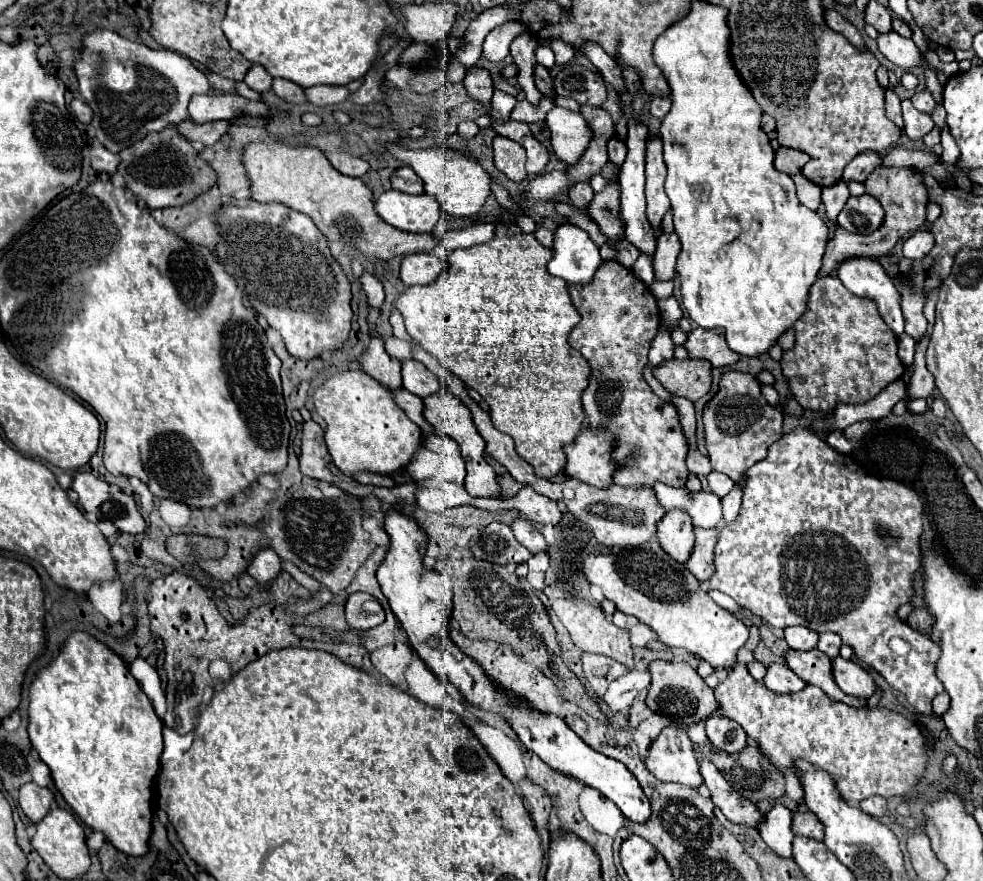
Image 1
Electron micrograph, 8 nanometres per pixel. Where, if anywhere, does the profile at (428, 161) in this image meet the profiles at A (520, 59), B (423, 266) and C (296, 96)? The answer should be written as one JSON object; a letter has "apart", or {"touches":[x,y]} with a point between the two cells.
{"A":"apart","B":"apart","C":"apart"}

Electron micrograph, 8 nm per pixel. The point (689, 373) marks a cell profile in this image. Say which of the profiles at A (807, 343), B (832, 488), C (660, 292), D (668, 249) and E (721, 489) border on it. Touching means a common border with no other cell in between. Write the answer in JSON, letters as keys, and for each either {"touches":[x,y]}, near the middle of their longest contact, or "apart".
{"A":"apart","B":"apart","C":"apart","D":"apart","E":"apart"}

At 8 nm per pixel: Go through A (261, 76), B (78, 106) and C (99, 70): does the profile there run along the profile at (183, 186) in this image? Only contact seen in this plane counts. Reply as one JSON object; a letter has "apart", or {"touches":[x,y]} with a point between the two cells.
{"A":"apart","B":"apart","C":{"touches":[146,135]}}

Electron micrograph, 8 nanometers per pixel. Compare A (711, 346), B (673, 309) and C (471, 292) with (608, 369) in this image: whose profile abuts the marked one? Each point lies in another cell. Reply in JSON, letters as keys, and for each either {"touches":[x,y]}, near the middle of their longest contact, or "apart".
{"A":"apart","B":{"touches":[659,312]},"C":{"touches":[579,352]}}

